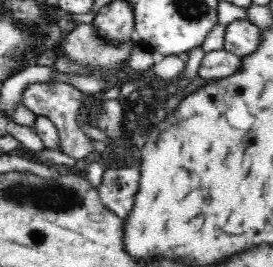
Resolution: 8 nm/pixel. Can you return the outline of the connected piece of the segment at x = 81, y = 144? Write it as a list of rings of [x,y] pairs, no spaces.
[[[64,82],[32,83],[26,86],[22,94],[24,106],[32,110],[34,114],[47,116],[56,126],[60,138],[59,150],[75,159],[86,158],[94,152],[94,140],[88,138],[88,134],[78,127],[76,115],[82,106],[85,94],[74,86]]]

